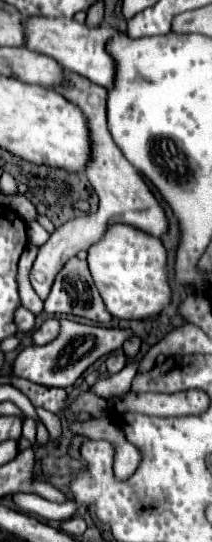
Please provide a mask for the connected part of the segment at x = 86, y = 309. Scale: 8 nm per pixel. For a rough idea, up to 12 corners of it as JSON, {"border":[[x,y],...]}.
{"border":[[71,257],[45,313],[111,323],[87,261]]}

